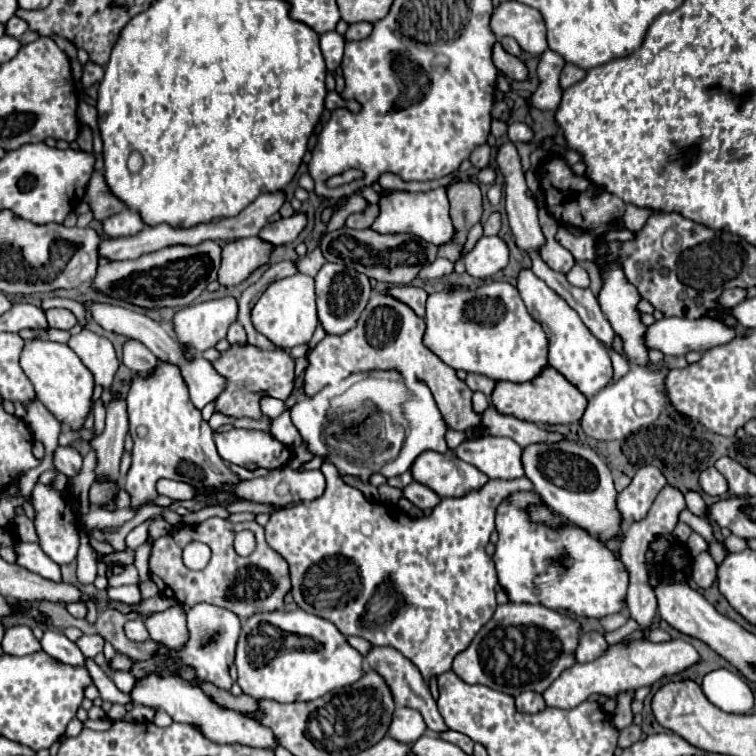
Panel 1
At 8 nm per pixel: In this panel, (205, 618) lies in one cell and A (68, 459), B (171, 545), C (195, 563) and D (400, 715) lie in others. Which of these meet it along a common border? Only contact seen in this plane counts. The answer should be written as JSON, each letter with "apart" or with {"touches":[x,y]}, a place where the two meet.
{"A":"apart","B":{"touches":[219,607]},"C":"apart","D":"apart"}

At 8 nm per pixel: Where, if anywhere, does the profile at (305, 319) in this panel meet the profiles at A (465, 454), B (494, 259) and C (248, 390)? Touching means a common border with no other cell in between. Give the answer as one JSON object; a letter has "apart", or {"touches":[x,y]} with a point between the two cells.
{"A":"apart","B":"apart","C":{"touches":[283,349]}}

